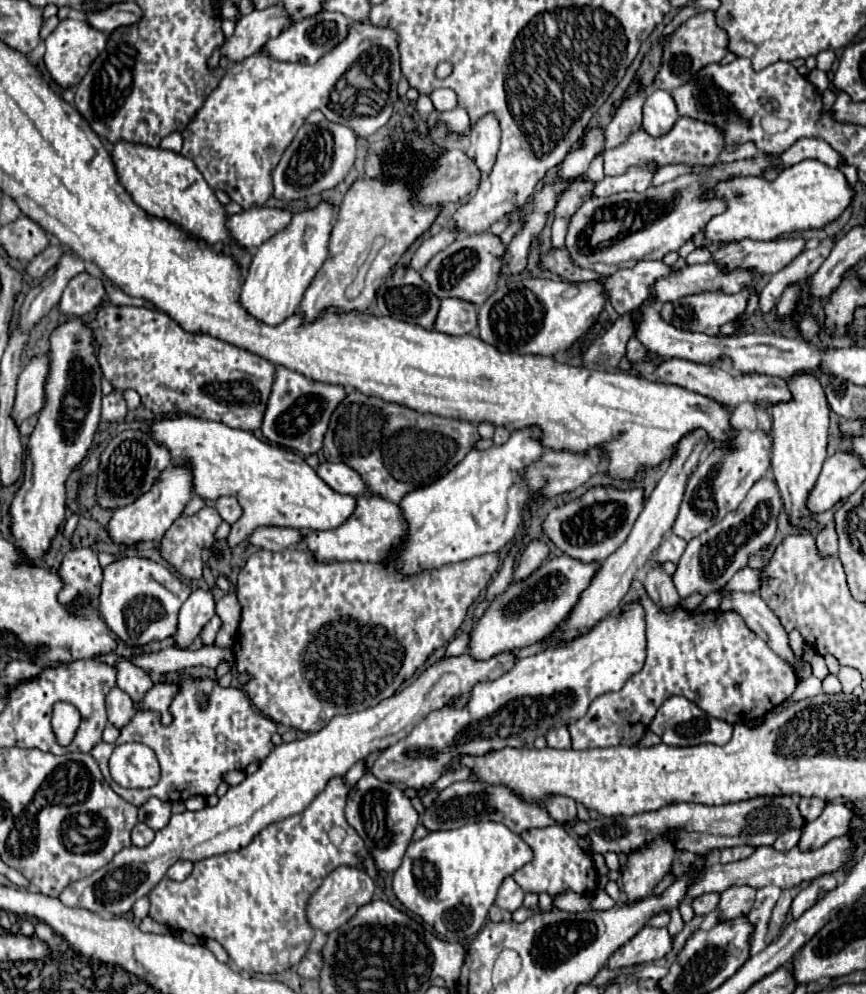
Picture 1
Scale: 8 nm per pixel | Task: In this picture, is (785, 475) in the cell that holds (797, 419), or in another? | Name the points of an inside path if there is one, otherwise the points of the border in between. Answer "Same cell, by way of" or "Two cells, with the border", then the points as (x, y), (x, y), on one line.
Same cell, by way of (786, 473)

